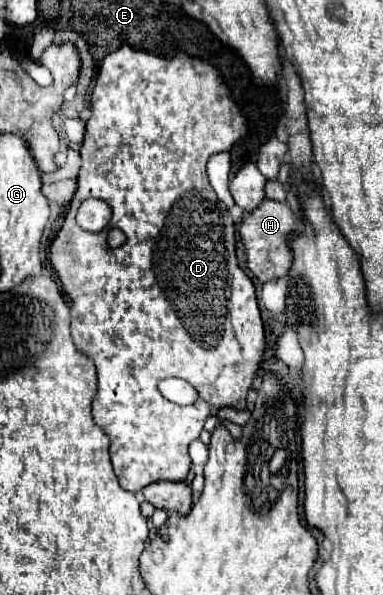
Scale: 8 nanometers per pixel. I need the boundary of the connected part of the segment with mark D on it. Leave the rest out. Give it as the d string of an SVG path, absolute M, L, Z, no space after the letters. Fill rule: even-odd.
M120 46L118 50L110 52L98 72L94 90L92 90L92 116L90 116L90 124L86 122L86 136L80 148L80 156L82 156L82 168L78 174L78 188L74 192L74 198L70 202L68 214L60 226L60 234L54 238L52 246L50 246L50 262L52 268L62 284L64 294L70 298L70 314L72 314L72 340L76 344L76 348L86 354L88 358L92 358L94 366L96 366L98 379L98 394L92 402L92 418L94 422L108 434L110 438L110 456L112 456L112 466L114 472L120 480L120 486L128 492L140 492L144 486L158 482L158 480L184 480L188 476L190 470L190 456L188 456L188 444L192 440L196 440L204 428L204 420L210 414L216 414L218 408L222 406L234 406L234 408L244 408L246 406L246 394L252 386L252 376L256 374L260 360L262 360L262 352L264 352L264 326L262 326L262 318L260 318L260 310L258 310L258 302L256 302L256 288L252 284L252 280L248 278L248 274L238 266L236 260L236 232L234 232L234 222L230 212L226 210L226 206L218 200L214 188L210 186L208 180L208 172L206 172L206 164L208 158L216 152L224 152L230 150L242 136L246 136L248 132L248 120L242 114L242 108L232 100L228 84L224 82L224 78L220 78L220 72L210 66L208 62L200 60L200 58L192 58L182 50L176 50L174 56L164 58L146 50L132 50L130 46ZM86 198L100 198L106 200L112 208L112 220L110 224L102 230L102 232L86 232L80 226L74 226L74 216L76 216L76 208L80 206L82 200ZM112 228L118 228L126 234L126 242L118 248L110 248L108 246L108 232ZM164 378L182 378L188 380L196 392L198 392L198 400L202 400L204 404L192 404L192 406L178 406L170 400L166 400L160 392L158 392L158 382Z

